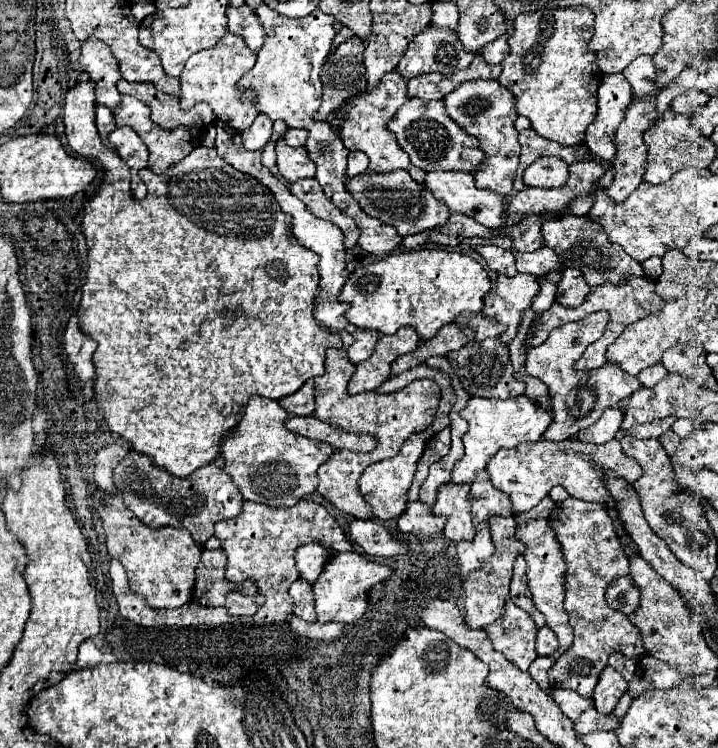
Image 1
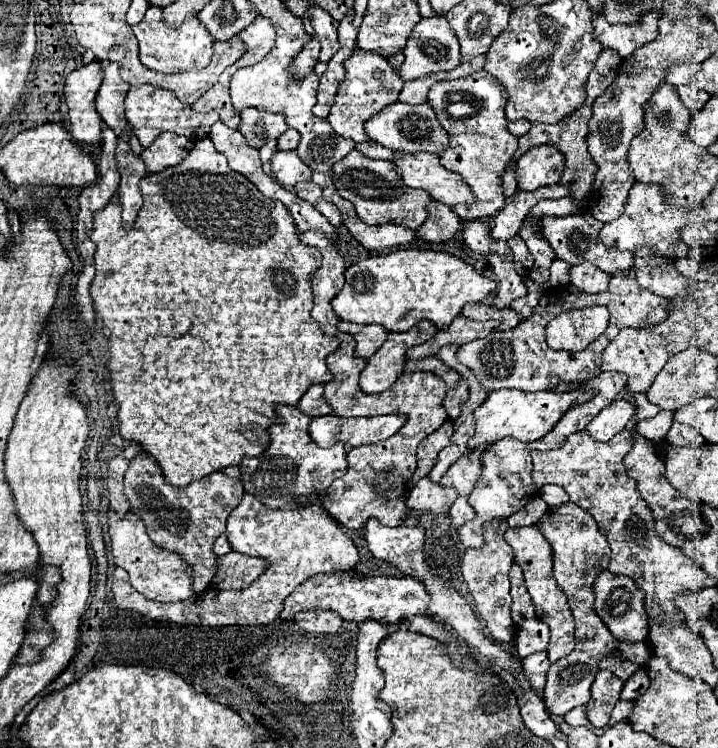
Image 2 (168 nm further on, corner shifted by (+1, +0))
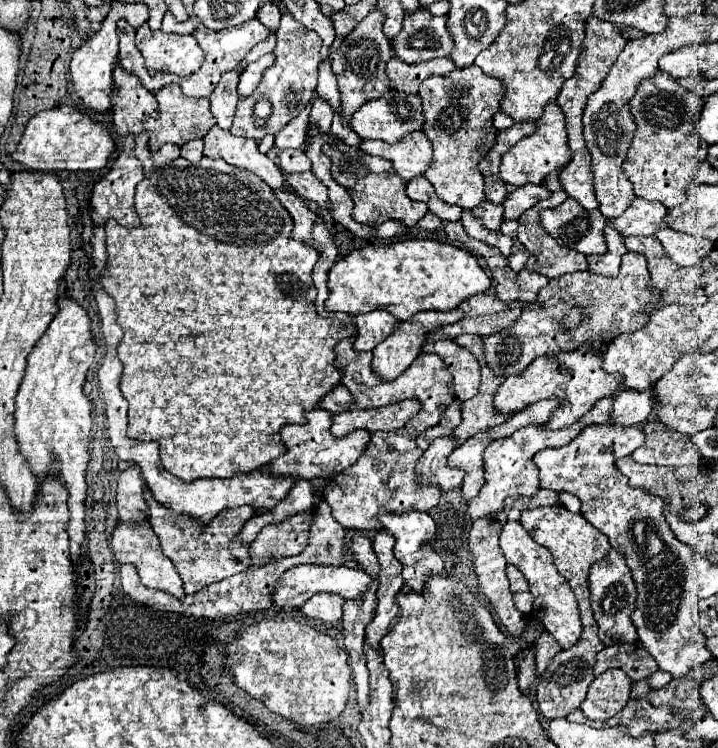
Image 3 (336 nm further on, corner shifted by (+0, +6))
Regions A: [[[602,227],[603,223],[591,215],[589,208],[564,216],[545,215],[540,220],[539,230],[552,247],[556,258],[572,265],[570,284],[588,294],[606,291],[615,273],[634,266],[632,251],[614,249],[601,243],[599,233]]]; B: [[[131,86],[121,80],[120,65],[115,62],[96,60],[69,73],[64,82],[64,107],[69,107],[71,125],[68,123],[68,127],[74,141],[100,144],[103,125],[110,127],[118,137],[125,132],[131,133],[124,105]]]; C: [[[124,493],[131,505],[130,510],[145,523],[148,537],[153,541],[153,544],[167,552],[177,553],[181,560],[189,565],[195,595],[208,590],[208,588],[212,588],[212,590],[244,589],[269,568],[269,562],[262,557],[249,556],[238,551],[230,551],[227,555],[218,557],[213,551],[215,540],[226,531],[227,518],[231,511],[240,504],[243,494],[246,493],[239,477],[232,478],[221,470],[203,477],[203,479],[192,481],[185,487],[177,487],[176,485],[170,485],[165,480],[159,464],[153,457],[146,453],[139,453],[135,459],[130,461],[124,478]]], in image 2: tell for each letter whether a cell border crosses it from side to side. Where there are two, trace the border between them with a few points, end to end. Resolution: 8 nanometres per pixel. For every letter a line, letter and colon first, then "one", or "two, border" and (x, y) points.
A: two, border (572, 266), (581, 261), (589, 260), (612, 275)
B: two, border (102, 62), (103, 78), (95, 96), (95, 107), (104, 124)
C: two, border (218, 557), (217, 570), (209, 583), (210, 587)

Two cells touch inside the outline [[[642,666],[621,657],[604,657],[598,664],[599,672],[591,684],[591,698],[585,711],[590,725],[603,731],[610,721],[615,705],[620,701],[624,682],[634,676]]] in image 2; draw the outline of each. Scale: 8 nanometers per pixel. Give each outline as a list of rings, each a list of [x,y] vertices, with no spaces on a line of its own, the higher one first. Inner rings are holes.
[[[616,656],[604,657],[598,664],[598,669],[609,670],[624,682],[632,678],[635,672],[639,671],[641,668],[642,666],[637,665],[637,663]]]
[[[599,670],[597,673],[591,684],[591,698],[584,706],[587,720],[597,732],[603,731],[608,726],[611,713],[620,701],[623,686],[624,681],[611,671]]]

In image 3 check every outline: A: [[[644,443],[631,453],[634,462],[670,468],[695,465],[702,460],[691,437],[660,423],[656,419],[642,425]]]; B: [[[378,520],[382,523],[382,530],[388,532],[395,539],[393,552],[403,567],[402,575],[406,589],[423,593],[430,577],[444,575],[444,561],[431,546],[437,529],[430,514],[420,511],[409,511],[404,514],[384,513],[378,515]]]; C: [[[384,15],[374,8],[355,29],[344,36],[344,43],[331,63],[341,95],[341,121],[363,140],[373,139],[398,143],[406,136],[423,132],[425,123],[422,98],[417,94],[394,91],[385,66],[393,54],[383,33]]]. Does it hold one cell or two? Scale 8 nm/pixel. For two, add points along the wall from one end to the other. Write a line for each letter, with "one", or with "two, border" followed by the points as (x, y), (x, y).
A: one
B: one
C: two, border (392, 90), (389, 90), (381, 97), (365, 102), (352, 115), (350, 120), (351, 126)

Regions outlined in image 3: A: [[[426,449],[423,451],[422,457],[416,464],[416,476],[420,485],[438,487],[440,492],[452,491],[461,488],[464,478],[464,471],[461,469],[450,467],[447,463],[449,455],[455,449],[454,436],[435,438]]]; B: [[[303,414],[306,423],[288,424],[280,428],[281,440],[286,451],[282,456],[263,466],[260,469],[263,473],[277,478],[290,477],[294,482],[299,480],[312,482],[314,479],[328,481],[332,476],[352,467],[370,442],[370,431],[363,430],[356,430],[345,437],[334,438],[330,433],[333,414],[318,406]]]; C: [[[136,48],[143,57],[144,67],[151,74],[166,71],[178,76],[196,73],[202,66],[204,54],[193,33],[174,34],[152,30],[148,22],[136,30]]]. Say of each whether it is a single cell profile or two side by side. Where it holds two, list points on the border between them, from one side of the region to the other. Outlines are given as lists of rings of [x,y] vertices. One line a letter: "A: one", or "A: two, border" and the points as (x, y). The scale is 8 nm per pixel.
A: one
B: one
C: one

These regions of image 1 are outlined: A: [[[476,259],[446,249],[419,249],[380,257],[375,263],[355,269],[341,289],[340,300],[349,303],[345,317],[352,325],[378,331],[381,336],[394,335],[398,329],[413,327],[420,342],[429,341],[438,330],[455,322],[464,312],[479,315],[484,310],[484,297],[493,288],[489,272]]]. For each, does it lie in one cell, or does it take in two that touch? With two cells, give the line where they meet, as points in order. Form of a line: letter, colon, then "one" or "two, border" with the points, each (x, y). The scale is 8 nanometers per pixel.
A: one

